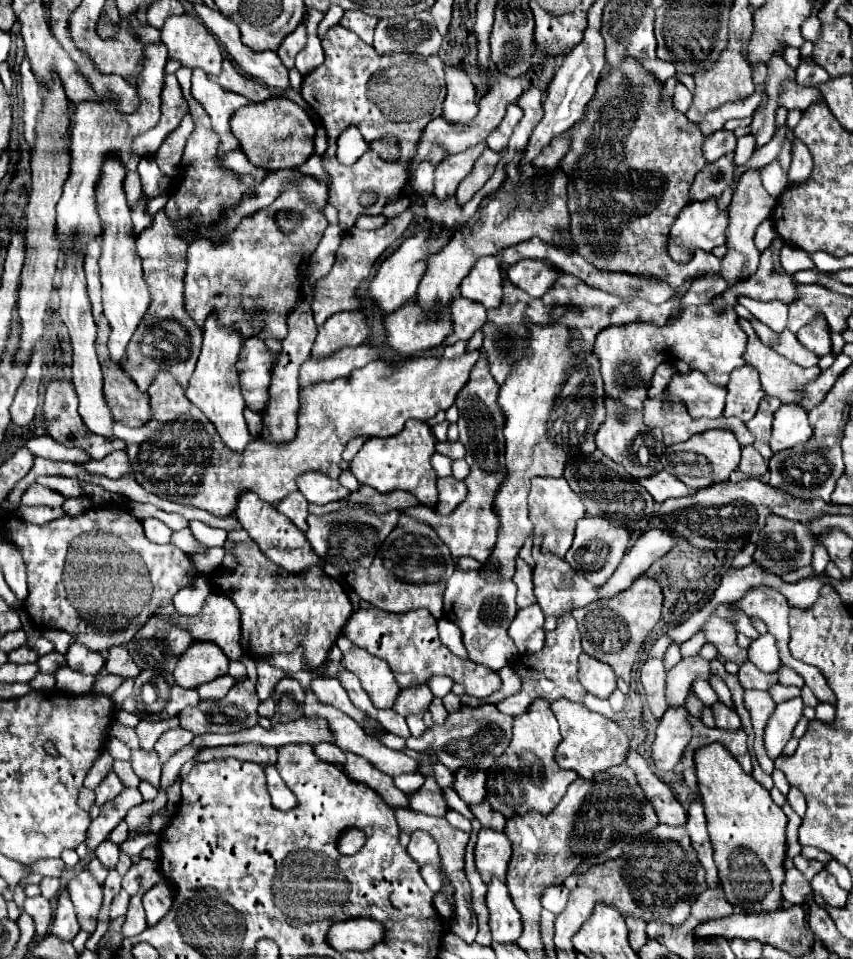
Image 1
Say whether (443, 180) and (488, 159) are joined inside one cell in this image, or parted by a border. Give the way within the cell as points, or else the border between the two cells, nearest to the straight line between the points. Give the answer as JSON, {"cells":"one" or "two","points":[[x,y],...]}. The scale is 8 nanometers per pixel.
{"cells":"two","points":[[455,194],[458,186],[472,171],[474,162],[487,147]]}

